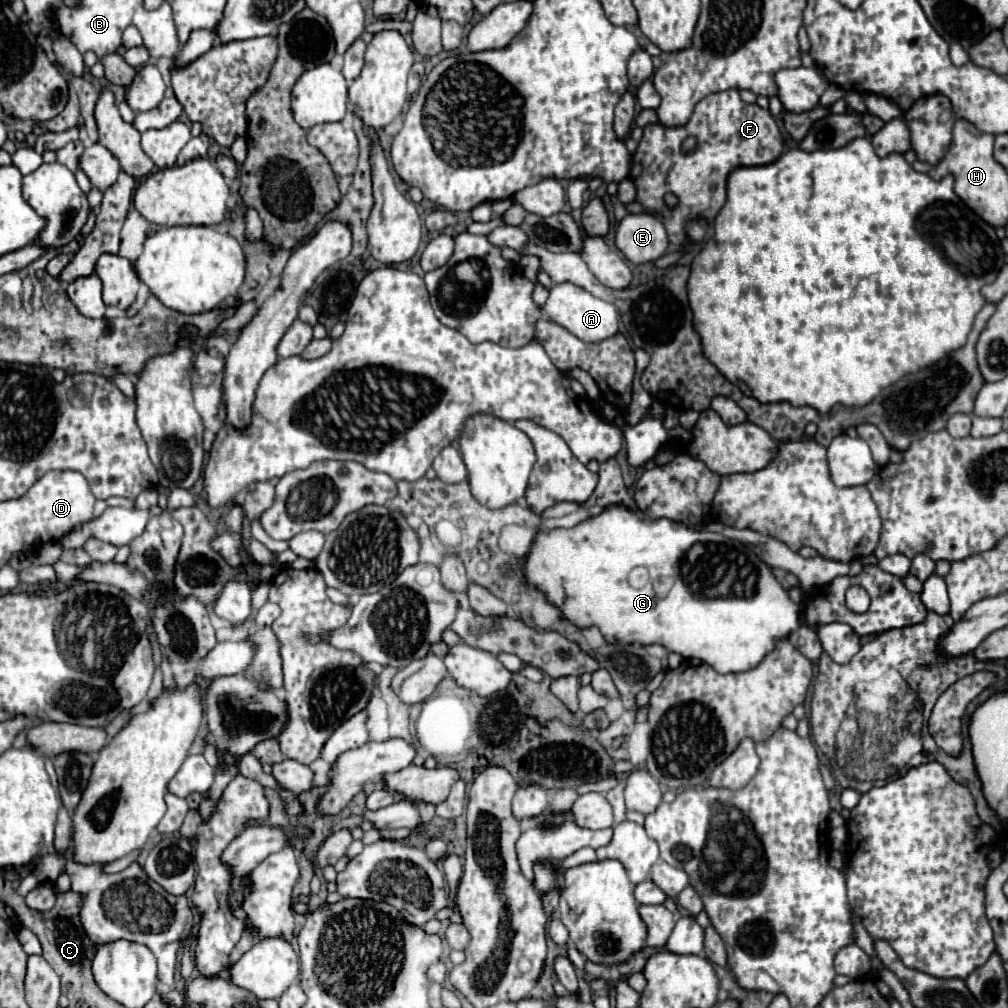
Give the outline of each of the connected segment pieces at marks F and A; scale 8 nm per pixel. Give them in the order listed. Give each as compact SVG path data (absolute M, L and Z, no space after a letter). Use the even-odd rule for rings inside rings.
M729 89L713 93L697 103L693 117L687 125L665 127L661 123L647 125L643 139L629 161L629 175L637 187L637 203L643 205L645 213L657 217L669 235L669 241L677 247L687 243L683 225L689 217L713 217L725 203L727 175L737 167L767 165L783 153L781 133L767 109L747 105L739 99L739 91ZM687 137L697 139L697 147L691 153L683 153L681 145ZM665 193L675 193L679 205L669 211L663 203Z
M573 283L553 285L549 291L549 299L543 305L543 313L549 317L549 321L565 327L569 333L573 333L575 337L579 337L585 343L599 343L619 331L617 307L613 303L597 299L587 289L573 285Z

